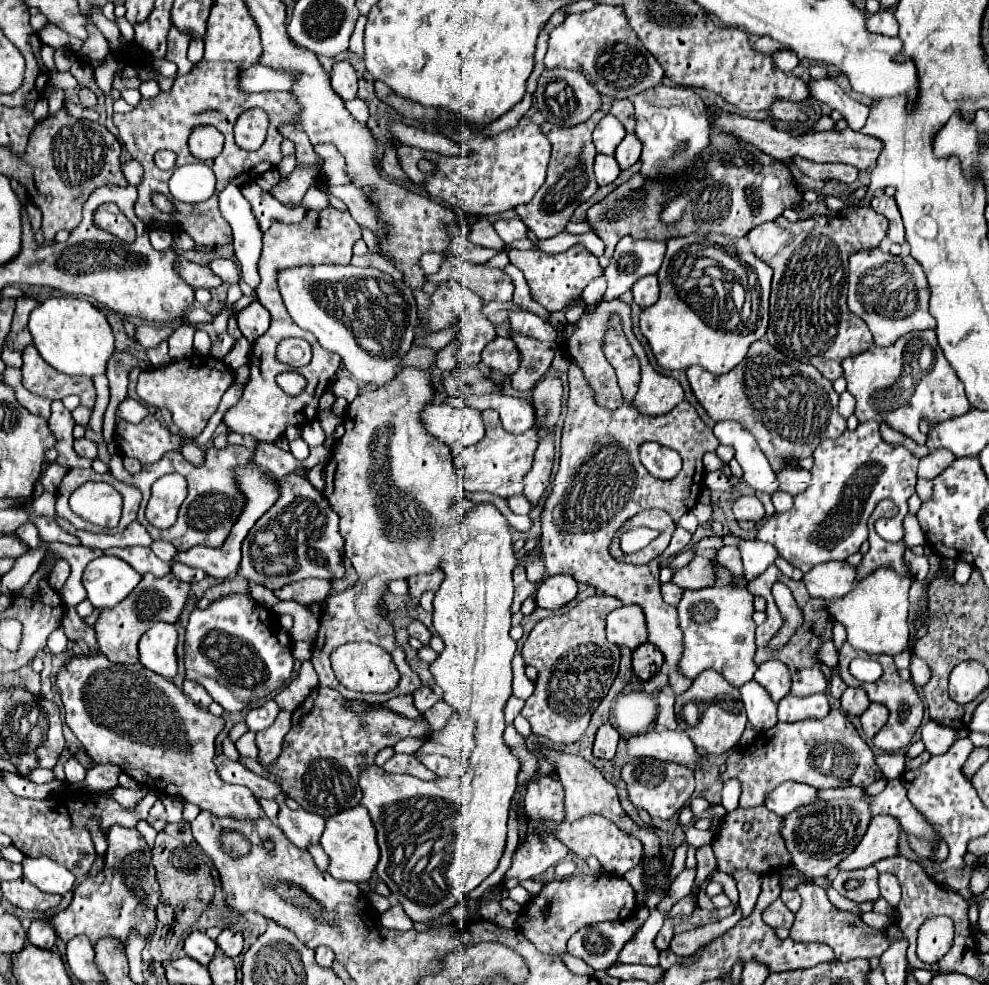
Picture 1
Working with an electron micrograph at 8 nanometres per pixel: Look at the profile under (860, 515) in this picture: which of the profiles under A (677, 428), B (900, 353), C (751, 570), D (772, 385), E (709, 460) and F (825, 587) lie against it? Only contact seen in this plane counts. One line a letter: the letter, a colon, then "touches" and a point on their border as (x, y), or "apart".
A: apart
B: touches (871, 420)
C: touches (769, 544)
D: touches (827, 437)
E: apart
F: touches (825, 562)

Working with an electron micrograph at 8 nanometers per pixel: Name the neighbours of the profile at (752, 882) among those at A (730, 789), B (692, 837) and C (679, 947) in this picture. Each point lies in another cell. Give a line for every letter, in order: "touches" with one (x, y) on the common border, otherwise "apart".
A: apart
B: apart
C: touches (740, 911)

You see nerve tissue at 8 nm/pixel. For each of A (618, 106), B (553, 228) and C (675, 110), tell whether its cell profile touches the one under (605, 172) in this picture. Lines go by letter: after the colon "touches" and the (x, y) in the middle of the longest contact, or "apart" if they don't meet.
A: apart
B: touches (594, 171)
C: apart

